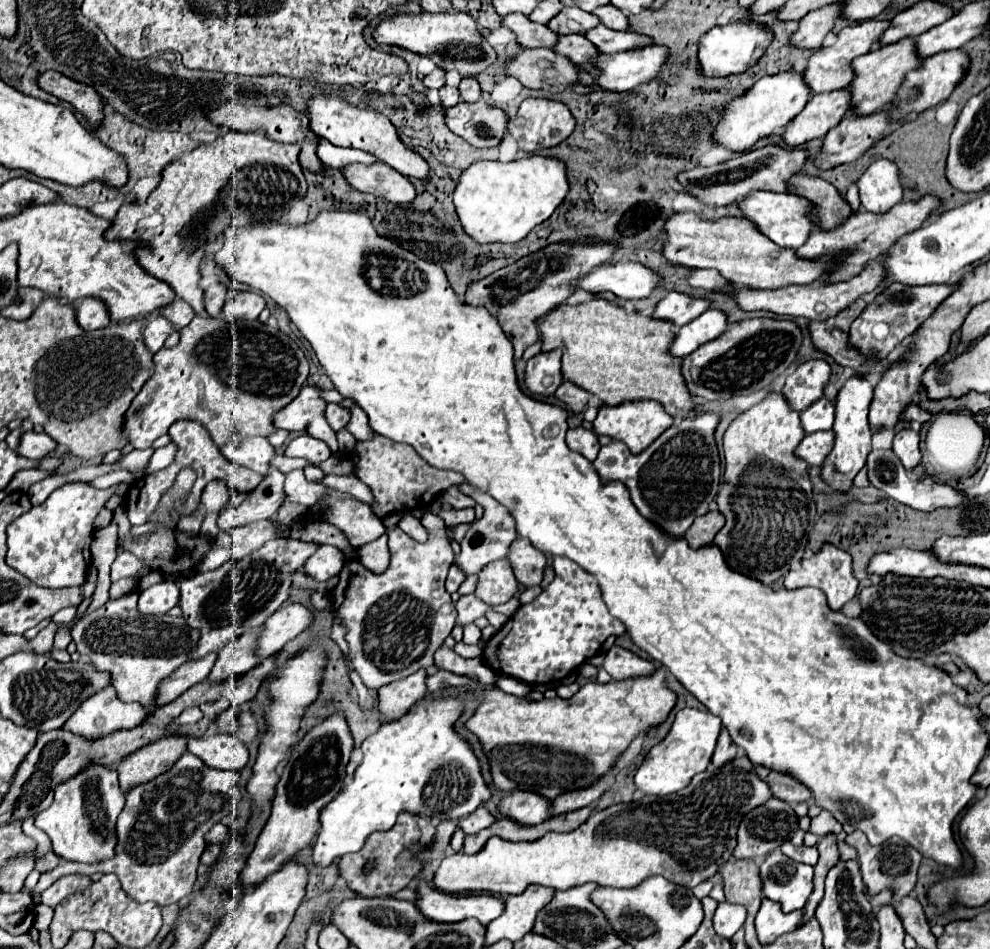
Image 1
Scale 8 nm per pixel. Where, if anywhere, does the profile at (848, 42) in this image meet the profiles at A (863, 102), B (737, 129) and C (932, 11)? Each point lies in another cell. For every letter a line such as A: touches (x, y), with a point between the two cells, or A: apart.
A: touches (852, 62)
B: touches (805, 84)
C: touches (882, 32)

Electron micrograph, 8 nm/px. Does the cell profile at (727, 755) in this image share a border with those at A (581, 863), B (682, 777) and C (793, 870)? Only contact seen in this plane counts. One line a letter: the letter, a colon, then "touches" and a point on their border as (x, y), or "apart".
A: touches (728, 762)
B: touches (715, 747)
C: apart

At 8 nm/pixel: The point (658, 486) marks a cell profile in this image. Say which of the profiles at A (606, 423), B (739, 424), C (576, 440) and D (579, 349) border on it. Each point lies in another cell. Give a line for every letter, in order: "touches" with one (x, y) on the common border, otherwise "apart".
A: touches (645, 447)
B: touches (720, 484)
C: touches (597, 455)
D: touches (683, 417)

